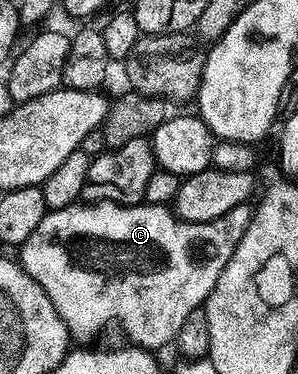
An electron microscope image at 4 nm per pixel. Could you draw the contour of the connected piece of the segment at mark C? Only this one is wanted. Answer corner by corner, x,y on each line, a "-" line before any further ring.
109,201
77,203
65,209
50,209
48,211
48,214
42,219
42,223
38,223
38,228
35,229
34,235
30,235
30,239
26,239
24,244
19,246
18,253
20,253
20,257
18,256
18,264
40,284
42,291
46,291
46,295
50,295
58,315
68,324
69,334
75,340
76,337
80,340
77,342
89,342
86,340
94,336
103,325
108,325
111,321
121,321
124,324
125,331
128,332
129,337
133,340
131,342
135,346
149,351
157,351
156,349
162,348
163,345
171,346
175,342
178,331
182,331
182,323
186,323
186,315
190,315
190,311
199,309
204,305
215,283
218,282
218,277
222,274
223,268
230,262
232,252
238,247
239,240
246,234
253,212
253,206
245,203
234,207
230,211
226,211
226,215
222,215
213,221
186,223
185,221
178,220
167,205
149,205
147,203
119,205

